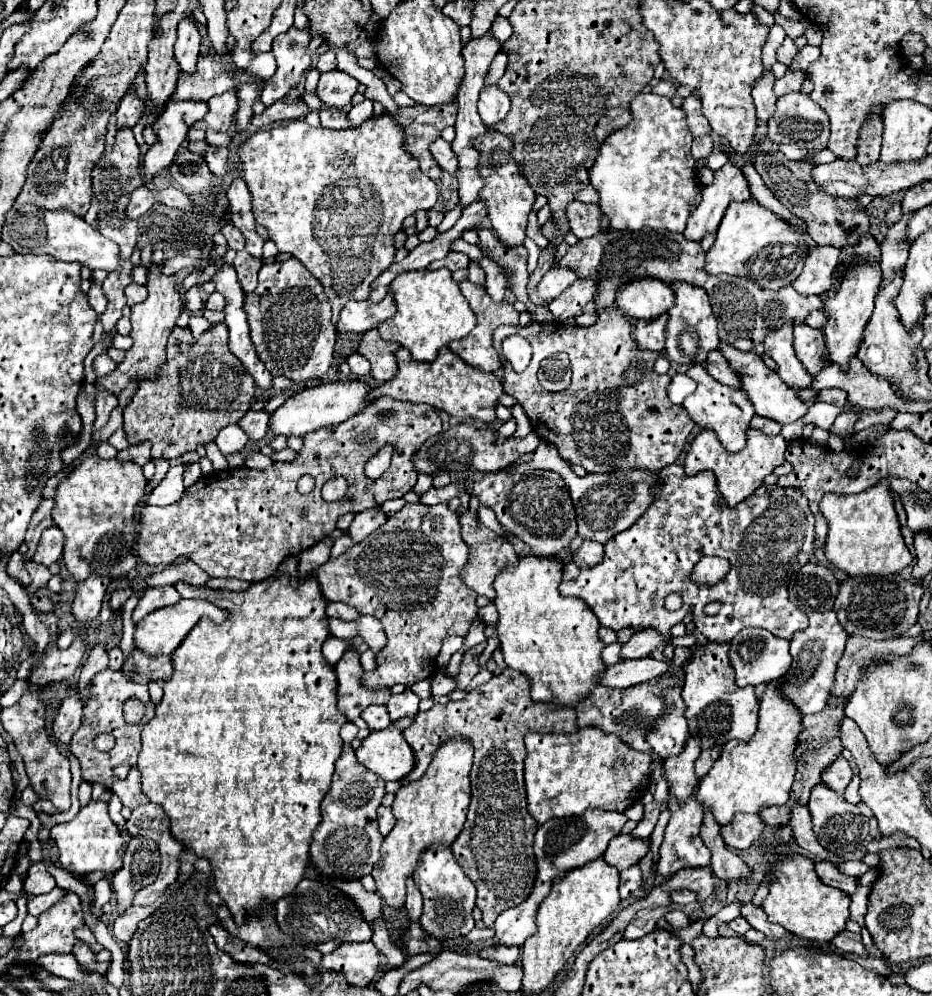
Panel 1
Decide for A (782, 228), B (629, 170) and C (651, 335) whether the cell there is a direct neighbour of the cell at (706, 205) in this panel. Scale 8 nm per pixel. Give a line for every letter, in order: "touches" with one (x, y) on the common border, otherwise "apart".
A: touches (726, 210)
B: touches (688, 218)
C: apart

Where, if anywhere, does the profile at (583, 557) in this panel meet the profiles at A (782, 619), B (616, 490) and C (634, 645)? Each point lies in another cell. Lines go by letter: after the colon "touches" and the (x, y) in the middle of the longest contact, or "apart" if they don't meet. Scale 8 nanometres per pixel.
A: touches (591, 566)
B: touches (595, 541)
C: apart

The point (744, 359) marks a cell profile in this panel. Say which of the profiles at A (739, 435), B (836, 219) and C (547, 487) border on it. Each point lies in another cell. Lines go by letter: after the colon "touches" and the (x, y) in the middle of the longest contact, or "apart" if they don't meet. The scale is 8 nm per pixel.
A: touches (749, 399)
B: apart
C: apart

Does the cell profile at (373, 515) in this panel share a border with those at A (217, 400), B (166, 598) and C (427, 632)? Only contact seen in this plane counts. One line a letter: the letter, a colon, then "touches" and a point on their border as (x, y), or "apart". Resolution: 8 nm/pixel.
A: apart
B: apart
C: touches (371, 532)

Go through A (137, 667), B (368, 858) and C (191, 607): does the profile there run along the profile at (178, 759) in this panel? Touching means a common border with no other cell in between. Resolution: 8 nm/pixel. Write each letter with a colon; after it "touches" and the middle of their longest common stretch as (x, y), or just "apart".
A: touches (172, 671)
B: touches (326, 793)
C: touches (209, 619)

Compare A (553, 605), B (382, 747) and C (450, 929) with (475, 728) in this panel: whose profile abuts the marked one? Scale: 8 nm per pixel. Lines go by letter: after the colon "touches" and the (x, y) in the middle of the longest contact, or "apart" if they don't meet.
A: touches (535, 700)
B: touches (412, 752)
C: touches (465, 874)

